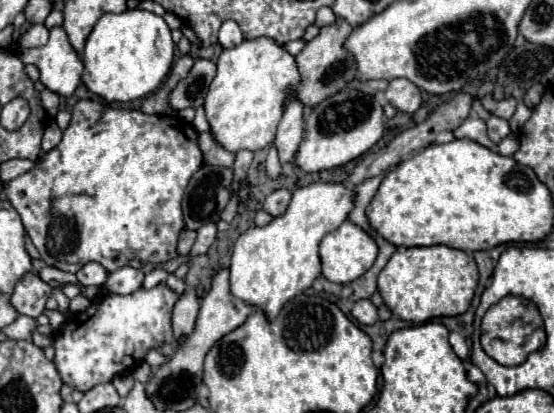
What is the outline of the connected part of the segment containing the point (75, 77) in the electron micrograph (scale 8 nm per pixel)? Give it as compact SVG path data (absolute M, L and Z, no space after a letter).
M54 27L50 31L46 45L36 49L20 49L18 57L22 57L24 65L36 65L44 87L60 97L70 97L80 85L84 63L78 59L62 27Z

